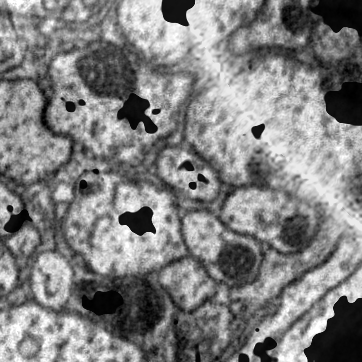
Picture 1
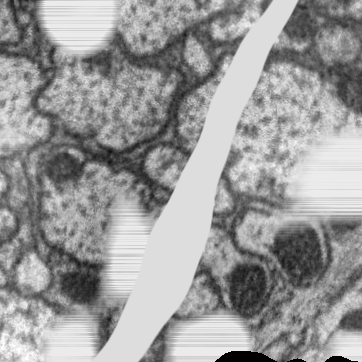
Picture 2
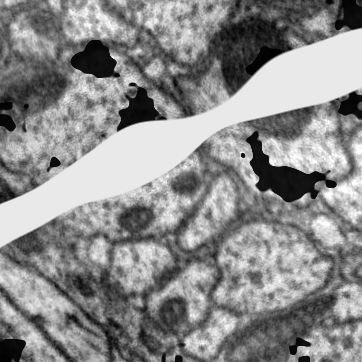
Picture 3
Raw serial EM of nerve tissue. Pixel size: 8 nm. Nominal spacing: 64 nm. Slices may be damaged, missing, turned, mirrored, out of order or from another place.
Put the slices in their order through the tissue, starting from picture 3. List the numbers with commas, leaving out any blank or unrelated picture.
3, 1, 2

